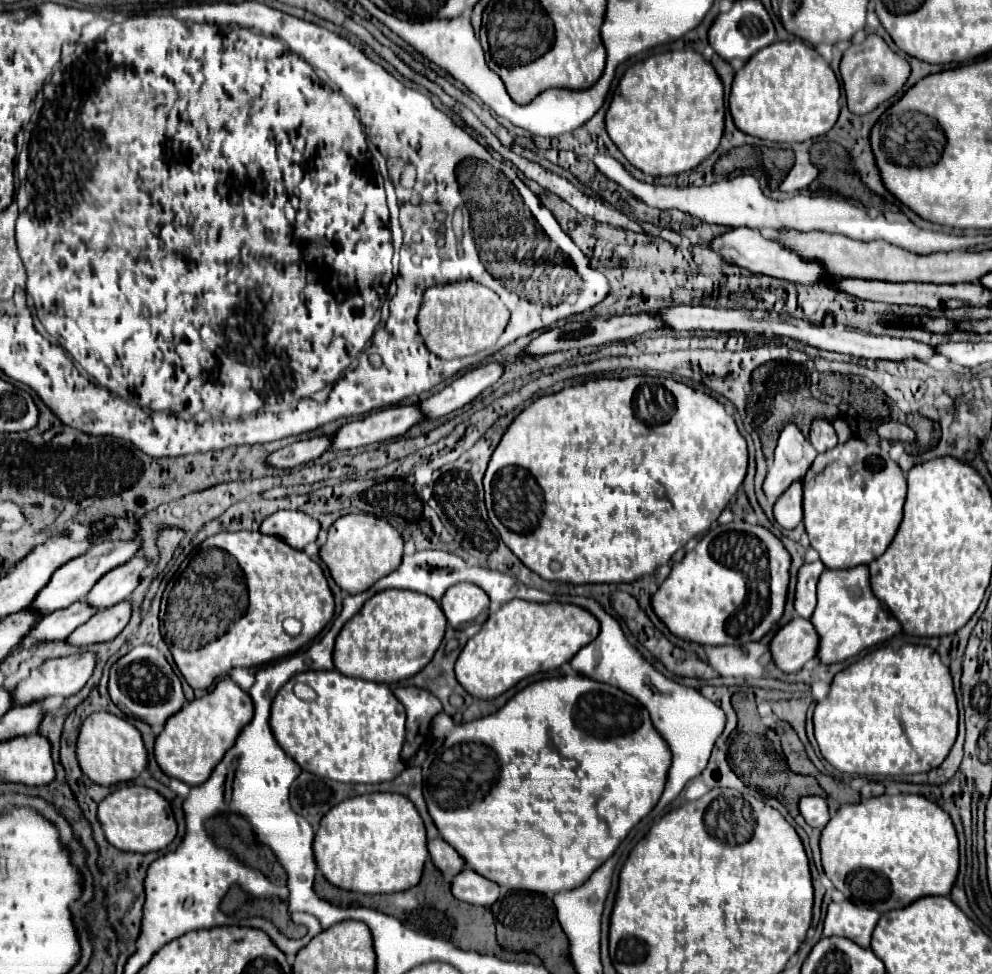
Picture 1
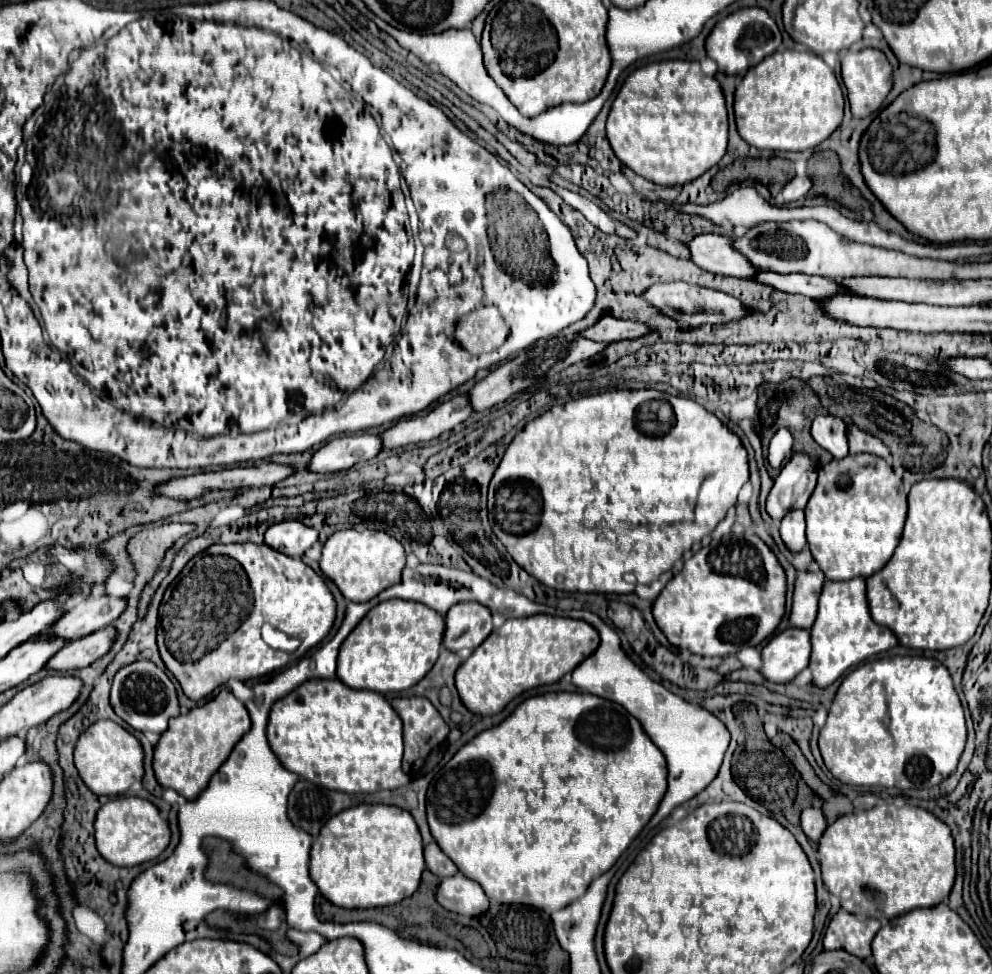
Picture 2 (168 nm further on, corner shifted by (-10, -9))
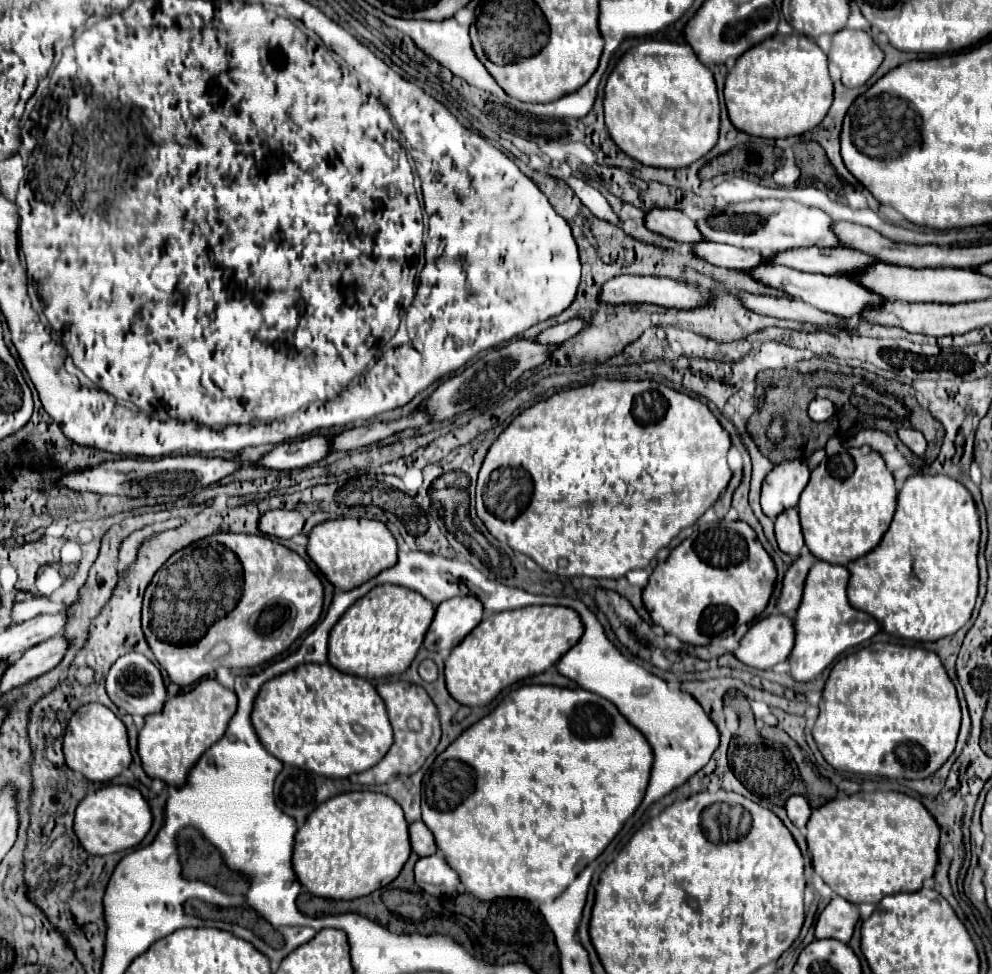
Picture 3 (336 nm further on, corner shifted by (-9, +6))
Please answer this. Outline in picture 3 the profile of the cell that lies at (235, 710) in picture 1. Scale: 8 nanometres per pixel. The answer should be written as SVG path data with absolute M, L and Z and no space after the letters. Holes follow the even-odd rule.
M207 678L199 682L191 692L167 700L163 712L147 716L145 726L139 732L137 752L141 756L143 770L151 778L159 778L169 786L183 786L187 782L189 770L197 764L201 754L209 750L217 740L221 740L235 712L235 692L219 684L215 678Z

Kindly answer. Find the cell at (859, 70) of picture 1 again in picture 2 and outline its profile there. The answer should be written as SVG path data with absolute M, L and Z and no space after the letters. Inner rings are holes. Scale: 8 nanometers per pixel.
M860 49L860 51L848 51L842 59L842 81L848 91L848 101L854 117L868 117L872 113L878 113L882 107L882 101L892 89L892 65L888 63L886 55L878 49Z

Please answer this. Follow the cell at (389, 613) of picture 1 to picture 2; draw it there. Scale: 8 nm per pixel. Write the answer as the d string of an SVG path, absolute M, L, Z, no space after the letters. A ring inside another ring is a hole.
M392 599L382 601L368 611L368 615L344 639L338 655L336 677L354 687L376 693L398 693L414 687L436 663L442 649L444 617L430 607Z

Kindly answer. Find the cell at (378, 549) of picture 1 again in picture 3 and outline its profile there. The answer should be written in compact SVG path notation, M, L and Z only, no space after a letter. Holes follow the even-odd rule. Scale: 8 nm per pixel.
M335 518L317 524L309 534L307 552L325 578L343 590L353 590L397 562L397 542L383 522L369 518Z

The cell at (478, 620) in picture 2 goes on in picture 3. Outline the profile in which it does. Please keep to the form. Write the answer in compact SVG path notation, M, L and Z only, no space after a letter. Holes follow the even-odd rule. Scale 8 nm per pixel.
M473 596L449 598L437 606L423 646L431 652L455 648L483 618L483 604Z

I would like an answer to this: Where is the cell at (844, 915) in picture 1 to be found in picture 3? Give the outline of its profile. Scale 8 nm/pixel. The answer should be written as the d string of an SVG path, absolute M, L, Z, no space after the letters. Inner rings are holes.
M833 896L827 908L819 914L819 924L815 926L815 938L835 938L849 942L859 920L859 908L849 904L841 896Z

